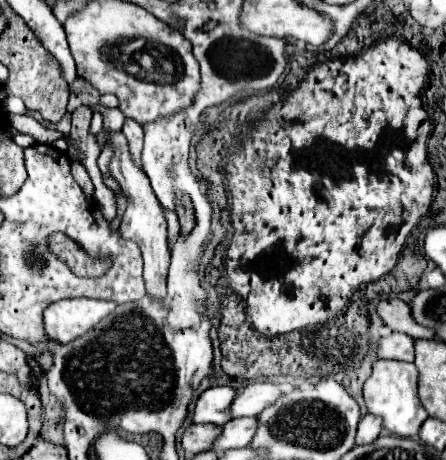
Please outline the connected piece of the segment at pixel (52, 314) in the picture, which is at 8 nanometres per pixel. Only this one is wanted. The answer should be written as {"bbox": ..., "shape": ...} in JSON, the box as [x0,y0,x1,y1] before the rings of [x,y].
{"bbox":[44,298,118,344],"shape":[[[68,298],[46,308],[44,326],[50,338],[68,344],[90,332],[102,318],[114,312],[118,304],[112,300]]]}

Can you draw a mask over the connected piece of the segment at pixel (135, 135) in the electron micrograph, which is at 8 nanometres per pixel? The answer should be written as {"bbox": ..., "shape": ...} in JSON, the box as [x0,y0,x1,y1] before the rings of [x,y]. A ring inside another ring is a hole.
{"bbox":[122,118,143,169],"shape":[[[127,118],[123,124],[122,132],[127,138],[130,153],[134,162],[142,169],[141,165],[141,150],[143,147],[143,128],[136,121]]]}

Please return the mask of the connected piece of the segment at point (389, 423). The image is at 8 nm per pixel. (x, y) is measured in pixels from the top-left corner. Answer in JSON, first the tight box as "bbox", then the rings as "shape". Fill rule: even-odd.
{"bbox":[364,360,428,436],"shape":[[[378,360],[374,364],[372,376],[364,384],[364,400],[368,412],[384,420],[384,428],[396,436],[416,436],[422,422],[428,418],[428,412],[418,400],[418,370],[410,362],[396,360]]]}

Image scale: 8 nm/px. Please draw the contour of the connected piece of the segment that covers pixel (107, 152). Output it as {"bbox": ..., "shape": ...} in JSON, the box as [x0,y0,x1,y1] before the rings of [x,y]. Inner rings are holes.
{"bbox":[98,144,114,178],"shape":[[[104,144],[102,152],[100,152],[100,156],[98,156],[98,168],[100,168],[100,172],[102,172],[104,176],[108,176],[108,178],[112,178],[112,174],[110,174],[110,170],[108,170],[108,164],[110,164],[110,160],[112,160],[112,156],[114,156],[114,148],[108,146],[108,144]]]}

